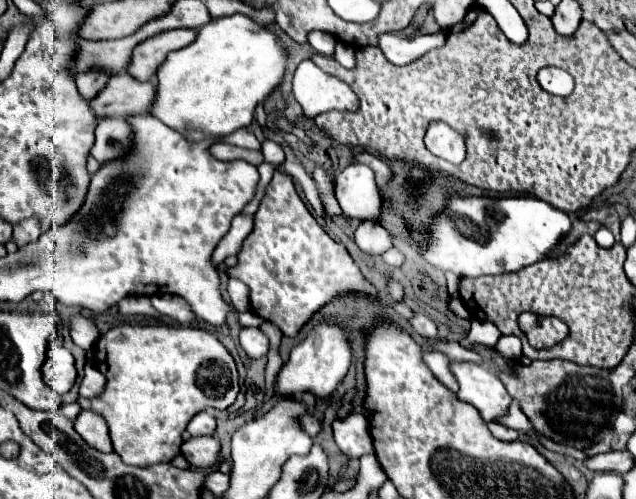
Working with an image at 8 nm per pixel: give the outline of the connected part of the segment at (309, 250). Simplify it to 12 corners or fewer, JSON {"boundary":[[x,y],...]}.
{"boundary":[[274,172],[238,264],[252,312],[296,336],[376,294]]}

